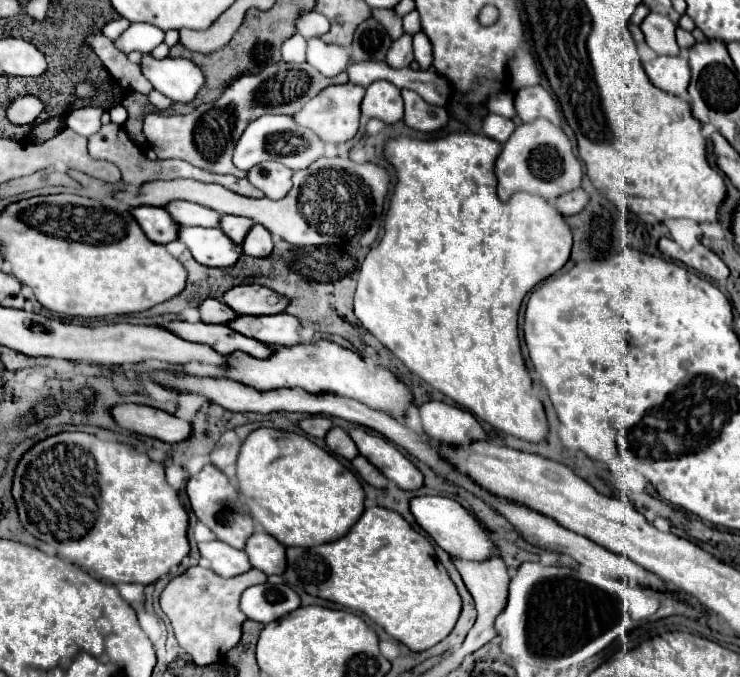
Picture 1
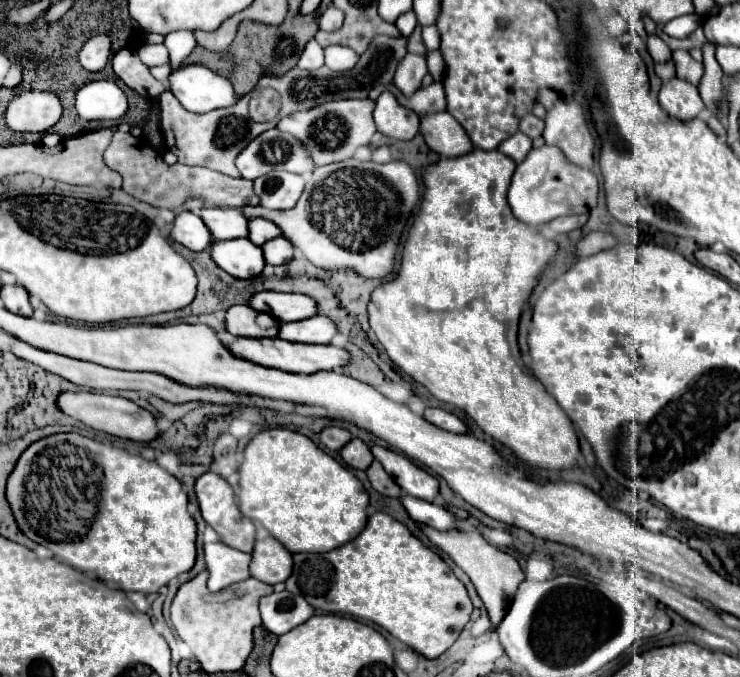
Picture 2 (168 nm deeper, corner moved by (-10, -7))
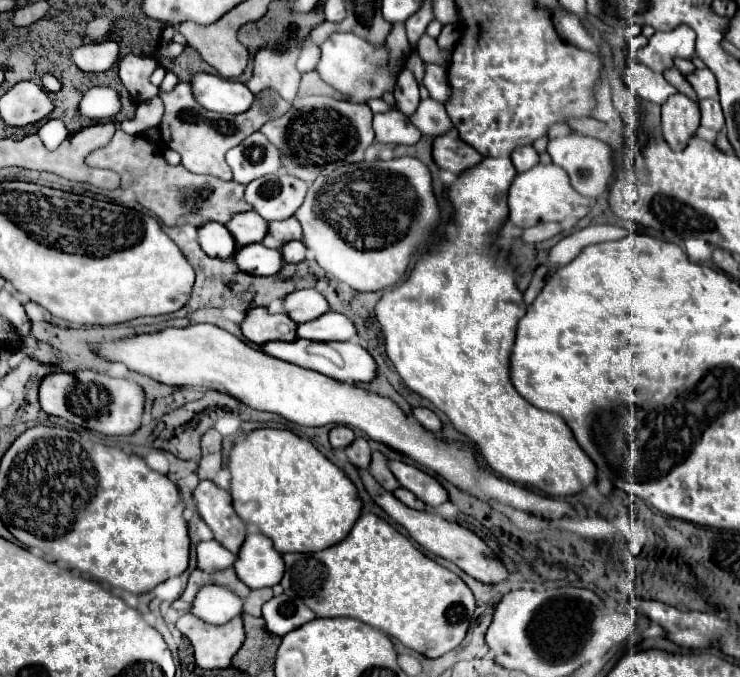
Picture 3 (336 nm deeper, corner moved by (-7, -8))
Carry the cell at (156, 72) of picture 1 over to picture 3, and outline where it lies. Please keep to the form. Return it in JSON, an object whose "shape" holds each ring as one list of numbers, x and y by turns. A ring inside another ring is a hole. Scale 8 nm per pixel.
{"shape":[[195,72,191,76,191,90,195,100,211,112,241,114,255,100,245,84,205,72]]}

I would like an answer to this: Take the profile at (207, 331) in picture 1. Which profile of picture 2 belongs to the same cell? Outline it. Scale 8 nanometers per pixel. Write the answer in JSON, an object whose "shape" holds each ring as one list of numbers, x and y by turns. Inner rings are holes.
{"shape":[[238,337,228,347,240,355,242,359,254,359,254,363,262,363,264,367,276,367,294,373,316,373,316,371,332,371,336,367,344,367,350,363,350,353,344,347,336,345,312,345,312,343,292,343,284,339,248,339]]}

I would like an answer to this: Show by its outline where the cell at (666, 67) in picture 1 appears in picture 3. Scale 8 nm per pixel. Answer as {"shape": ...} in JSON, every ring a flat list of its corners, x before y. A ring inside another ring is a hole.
{"shape":[[677,92,667,98,661,106,661,128,673,150,683,150,687,146,687,140,699,126,699,118,699,108,689,96]]}

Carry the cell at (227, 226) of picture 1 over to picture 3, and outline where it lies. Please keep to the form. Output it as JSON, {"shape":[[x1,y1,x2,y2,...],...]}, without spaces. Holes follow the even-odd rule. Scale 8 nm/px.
{"shape":[[293,216,289,220,269,222,269,232,261,244,267,248,281,248,289,240,301,240,301,226]]}

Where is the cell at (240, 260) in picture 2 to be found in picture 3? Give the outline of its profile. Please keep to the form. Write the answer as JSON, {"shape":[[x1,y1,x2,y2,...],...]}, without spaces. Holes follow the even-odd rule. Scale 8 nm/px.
{"shape":[[247,244,245,248,237,248,231,260,241,272,251,276,273,276,283,266,281,252,265,248,263,244]]}

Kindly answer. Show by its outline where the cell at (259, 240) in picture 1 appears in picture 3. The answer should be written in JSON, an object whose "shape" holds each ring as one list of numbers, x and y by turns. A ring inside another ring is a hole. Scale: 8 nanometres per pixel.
{"shape":[[293,240,285,244,285,248,281,248,281,256,283,256,283,262,301,262,305,258,305,246]]}

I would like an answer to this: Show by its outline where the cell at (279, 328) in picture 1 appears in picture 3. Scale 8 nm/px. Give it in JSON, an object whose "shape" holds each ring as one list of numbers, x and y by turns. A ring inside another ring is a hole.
{"shape":[[327,312,317,320,297,326,297,338,307,338,317,342,329,342,329,340,345,342,351,336,355,336,355,326,347,316,339,312]]}

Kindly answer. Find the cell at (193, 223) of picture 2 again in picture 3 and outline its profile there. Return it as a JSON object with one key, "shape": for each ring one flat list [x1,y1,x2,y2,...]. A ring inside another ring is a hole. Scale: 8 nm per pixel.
{"shape":[[201,224,197,230,197,240,199,246,205,254,217,256,217,258,229,258,235,252,235,242,233,236,227,232,223,224]]}

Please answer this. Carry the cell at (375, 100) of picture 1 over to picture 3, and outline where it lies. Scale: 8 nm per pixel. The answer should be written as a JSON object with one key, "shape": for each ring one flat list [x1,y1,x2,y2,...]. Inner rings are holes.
{"shape":[[395,108,385,114,375,114,373,130,375,140,383,144,415,144,421,138,421,132,409,122,409,118]]}

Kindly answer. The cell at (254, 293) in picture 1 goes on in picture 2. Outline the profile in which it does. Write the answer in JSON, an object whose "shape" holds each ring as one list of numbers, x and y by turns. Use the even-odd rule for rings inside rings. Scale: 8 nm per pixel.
{"shape":[[262,291,256,293,250,301,250,307,256,311,270,313,278,321,302,321,316,315,316,301,302,293,274,293]]}

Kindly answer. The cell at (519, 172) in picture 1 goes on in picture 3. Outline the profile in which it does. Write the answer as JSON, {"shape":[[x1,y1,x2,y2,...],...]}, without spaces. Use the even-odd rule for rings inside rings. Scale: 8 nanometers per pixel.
{"shape":[[535,164,529,172,517,174,509,188,509,220,519,228,531,228,543,222,563,222,565,218,583,218,589,214,593,200,575,192,569,176,555,164]]}

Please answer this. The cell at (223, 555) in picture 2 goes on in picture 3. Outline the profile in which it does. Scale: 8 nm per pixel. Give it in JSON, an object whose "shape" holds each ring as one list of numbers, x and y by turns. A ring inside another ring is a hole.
{"shape":[[209,540,209,542,201,542,197,546,197,564,203,572,219,572,225,568,231,568,235,564,237,556,231,554,227,548,223,548,217,540]]}

